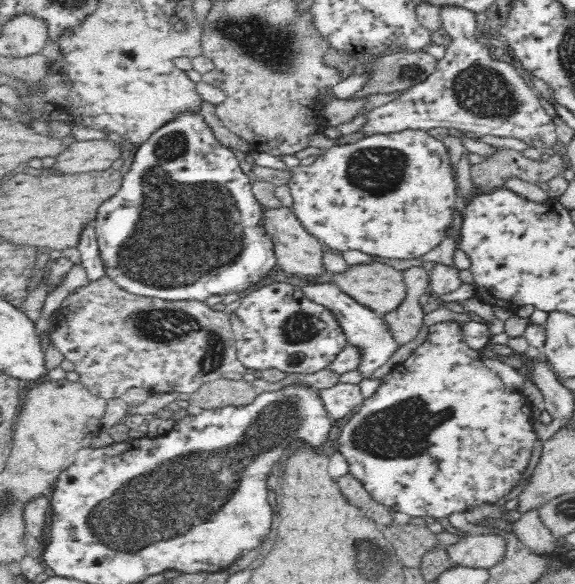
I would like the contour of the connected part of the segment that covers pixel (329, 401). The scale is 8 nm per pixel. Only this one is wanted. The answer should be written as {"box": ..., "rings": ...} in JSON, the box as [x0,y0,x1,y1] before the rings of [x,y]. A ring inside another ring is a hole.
{"box":[320,383,364,420],"rings":[[[337,383],[330,388],[320,389],[326,410],[333,420],[340,420],[364,402],[360,386],[351,383]]]}

